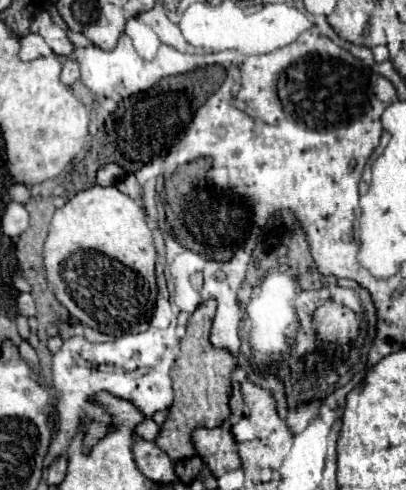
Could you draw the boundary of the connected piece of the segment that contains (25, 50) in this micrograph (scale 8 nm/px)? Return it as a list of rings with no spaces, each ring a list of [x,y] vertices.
[[[30,33],[30,35],[24,35],[22,37],[22,51],[20,51],[20,57],[24,61],[32,61],[32,59],[38,59],[38,57],[48,57],[52,51],[50,47],[46,45],[46,41],[36,35],[36,33]]]

